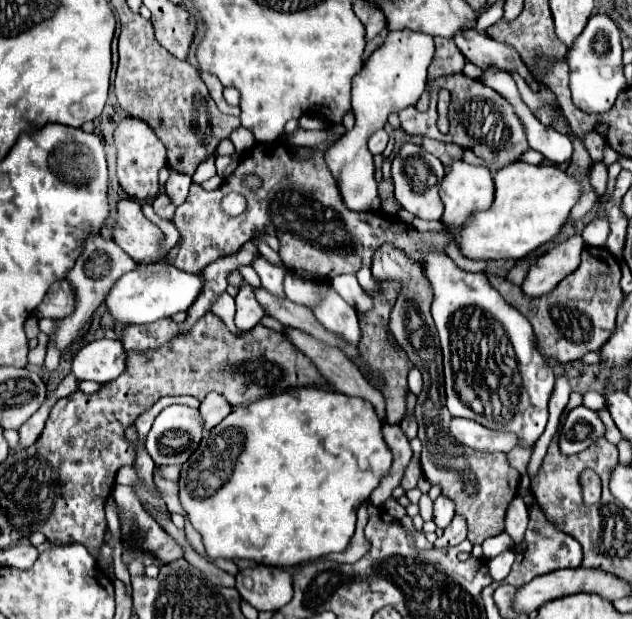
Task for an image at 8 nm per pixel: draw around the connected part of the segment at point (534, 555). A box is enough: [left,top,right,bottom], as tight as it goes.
[502,491,582,587]

